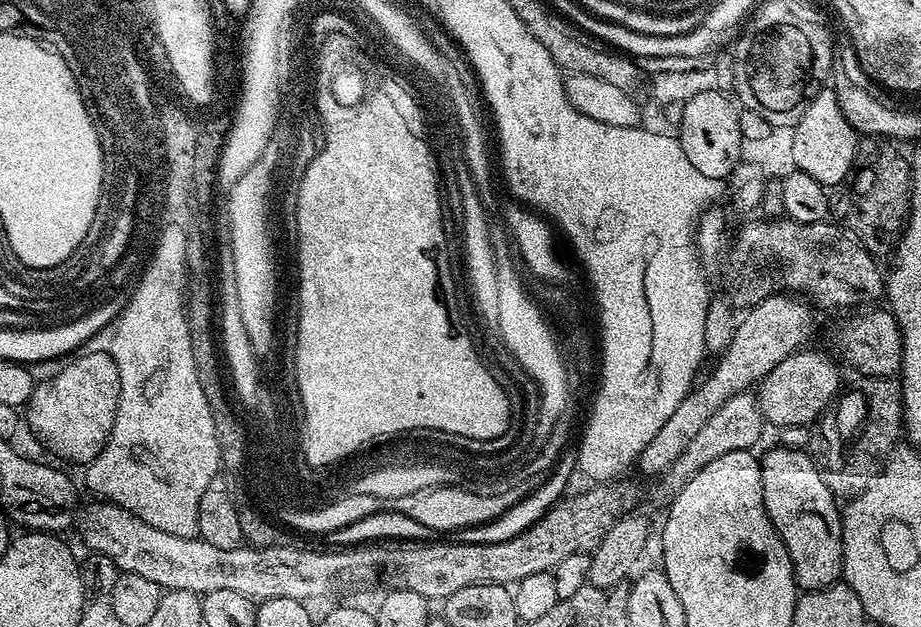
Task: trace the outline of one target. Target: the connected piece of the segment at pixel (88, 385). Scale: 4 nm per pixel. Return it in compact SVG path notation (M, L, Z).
M111 351L88 352L69 359L52 384L37 383L26 405L26 423L33 436L61 461L87 466L106 446L120 405L120 375Z

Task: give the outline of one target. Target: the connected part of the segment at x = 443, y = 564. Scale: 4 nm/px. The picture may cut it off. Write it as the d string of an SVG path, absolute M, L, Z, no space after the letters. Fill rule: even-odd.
M542 521L534 523L514 538L489 544L432 544L406 552L386 552L383 562L394 568L400 568L404 580L403 585L422 594L429 601L442 602L455 591L475 584L515 585L517 580L527 578L530 574L550 572L558 566L557 560L552 560L552 554L542 546Z

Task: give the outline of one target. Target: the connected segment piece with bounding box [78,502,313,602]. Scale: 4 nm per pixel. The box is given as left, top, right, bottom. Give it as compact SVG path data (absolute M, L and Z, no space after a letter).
M96 502L84 513L78 516L78 528L80 524L80 536L84 544L92 554L99 554L110 558L114 566L121 572L130 574L142 574L142 578L150 578L150 582L157 584L162 590L174 592L195 592L203 594L214 590L235 590L238 594L246 594L253 602L269 600L270 598L292 598L292 584L300 588L300 580L308 576L308 556L313 549L308 546L290 548L291 546L274 548L254 548L241 546L234 550L218 550L218 546L210 546L210 542L199 538L185 538L166 534L138 518L134 513L119 508L111 502Z

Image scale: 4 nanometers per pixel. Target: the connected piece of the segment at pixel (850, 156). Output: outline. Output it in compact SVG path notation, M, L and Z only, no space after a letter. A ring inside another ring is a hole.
M831 87L824 89L816 97L807 101L800 121L794 125L793 156L790 159L795 171L810 174L818 183L825 186L839 186L848 179L848 172L856 157L858 133L846 122L842 114L842 106L838 106L838 98Z

